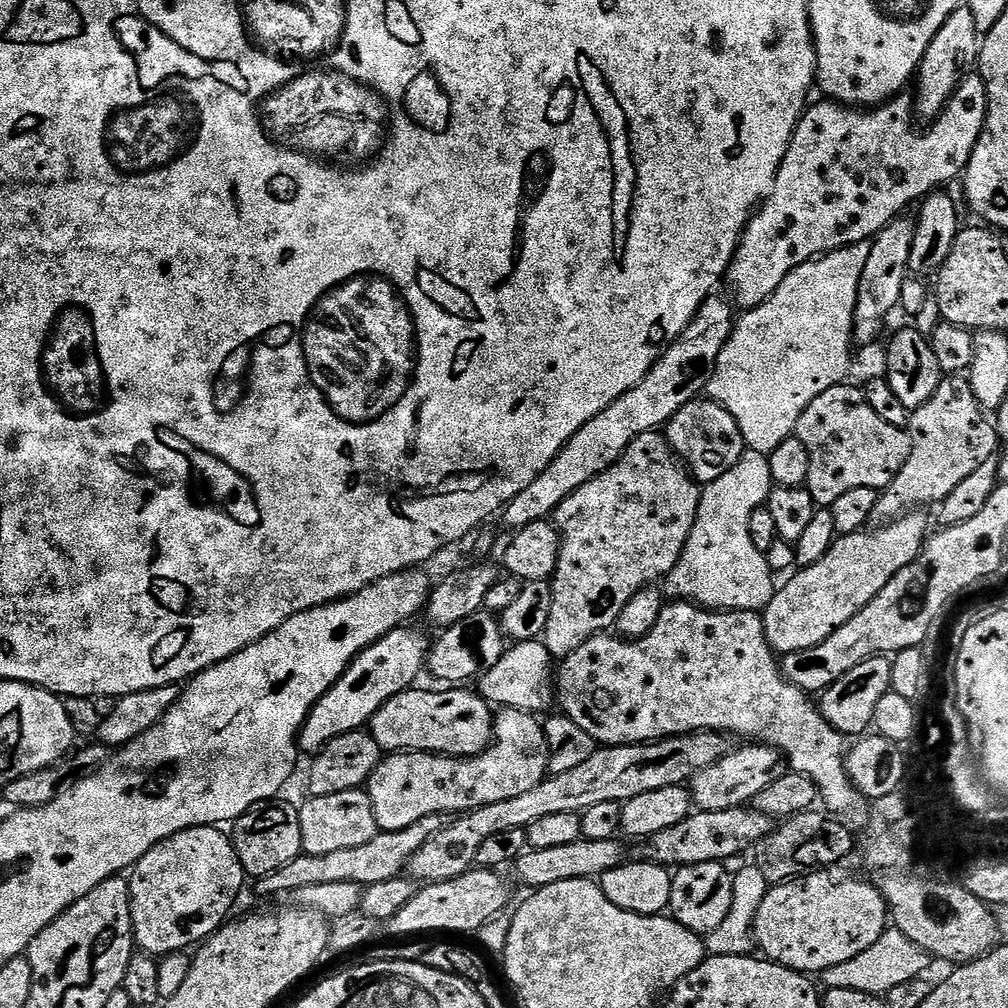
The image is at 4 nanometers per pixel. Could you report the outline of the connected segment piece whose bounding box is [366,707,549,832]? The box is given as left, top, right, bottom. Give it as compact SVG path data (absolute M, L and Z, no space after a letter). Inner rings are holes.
M501 707L492 721L492 743L475 758L437 758L430 752L398 752L388 754L372 772L366 785L368 797L372 799L376 827L381 832L397 832L406 826L414 826L427 816L438 816L456 812L467 814L494 802L506 802L508 798L519 798L534 790L549 775L548 749L544 742L541 721L528 712Z

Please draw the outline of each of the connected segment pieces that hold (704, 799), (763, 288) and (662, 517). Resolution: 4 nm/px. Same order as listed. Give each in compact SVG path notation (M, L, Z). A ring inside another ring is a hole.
M740 746L737 750L729 751L726 758L722 758L722 762L714 762L714 766L706 766L706 770L702 770L702 774L698 774L690 781L690 795L693 805L702 812L721 812L722 810L730 810L731 808L743 808L751 805L758 794L762 794L764 790L774 782L778 782L780 778L786 774L786 760L780 755L780 751L776 748L766 748L763 746Z
M979 74L967 76L962 81L951 102L927 125L928 132L924 133L916 132L912 125L914 100L908 94L894 96L887 104L867 110L849 108L847 104L837 104L827 98L821 101L821 104L809 103L804 117L796 123L786 158L782 158L776 175L774 190L753 212L740 236L740 245L732 255L726 284L732 287L734 295L740 296L741 309L756 308L766 302L766 298L782 286L782 278L798 266L839 248L872 240L903 213L900 211L907 204L915 205L925 196L948 186L944 184L950 183L955 176L956 179L963 177L970 154L974 154L974 146L978 146L988 113L986 82Z
M654 431L630 442L614 466L598 474L598 478L586 482L586 486L574 490L574 494L557 506L554 527L558 533L560 552L550 577L550 618L546 618L546 630L542 637L553 658L566 657L592 636L607 633L630 598L641 589L663 581L678 562L690 538L701 491L701 485L678 463L667 439L659 431Z

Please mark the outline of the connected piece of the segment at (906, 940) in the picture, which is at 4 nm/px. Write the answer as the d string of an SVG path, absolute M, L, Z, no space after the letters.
M889 927L888 931L870 946L870 950L862 950L858 958L850 958L850 962L842 962L842 966L834 966L822 974L825 989L858 990L871 996L883 997L894 986L902 986L902 982L919 980L925 975L930 957L923 948L919 948L915 940L902 934L899 927Z

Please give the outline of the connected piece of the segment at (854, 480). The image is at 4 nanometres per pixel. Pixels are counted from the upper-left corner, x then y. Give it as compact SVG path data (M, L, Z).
M845 382L826 390L826 394L818 394L814 402L802 414L797 422L795 439L800 441L804 453L808 455L808 483L806 485L812 501L818 506L831 506L842 498L842 494L850 494L850 490L863 488L883 488L902 470L908 457L908 437L905 429L890 426L890 422L882 422L874 410L870 410L870 402L859 387L851 388Z

